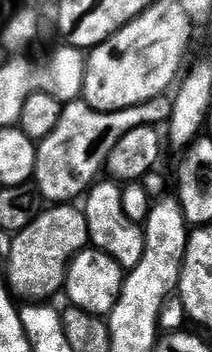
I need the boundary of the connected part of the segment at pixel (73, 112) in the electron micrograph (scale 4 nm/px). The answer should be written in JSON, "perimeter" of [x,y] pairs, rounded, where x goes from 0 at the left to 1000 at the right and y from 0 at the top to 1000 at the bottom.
{"perimeter":[[[792,273],[689,284],[689,295],[632,295],[632,307],[538,318],[448,313],[387,284],[316,293],[292,341],[274,341],[274,364],[255,364],[255,375],[203,392],[170,420],[160,523],[212,577],[340,580],[392,565],[439,520],[476,503],[519,432],[538,432],[538,409],[557,409],[594,375],[656,358],[769,361],[807,330],[811,278]]]}

